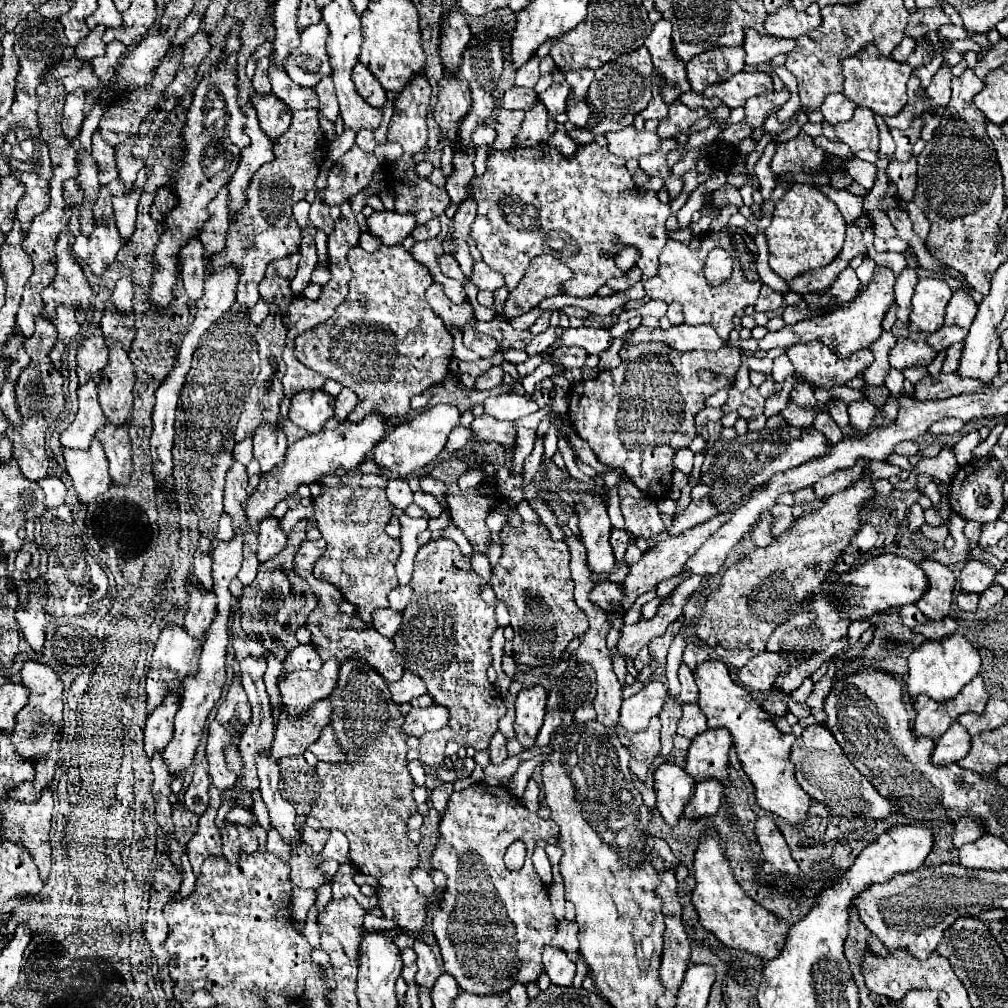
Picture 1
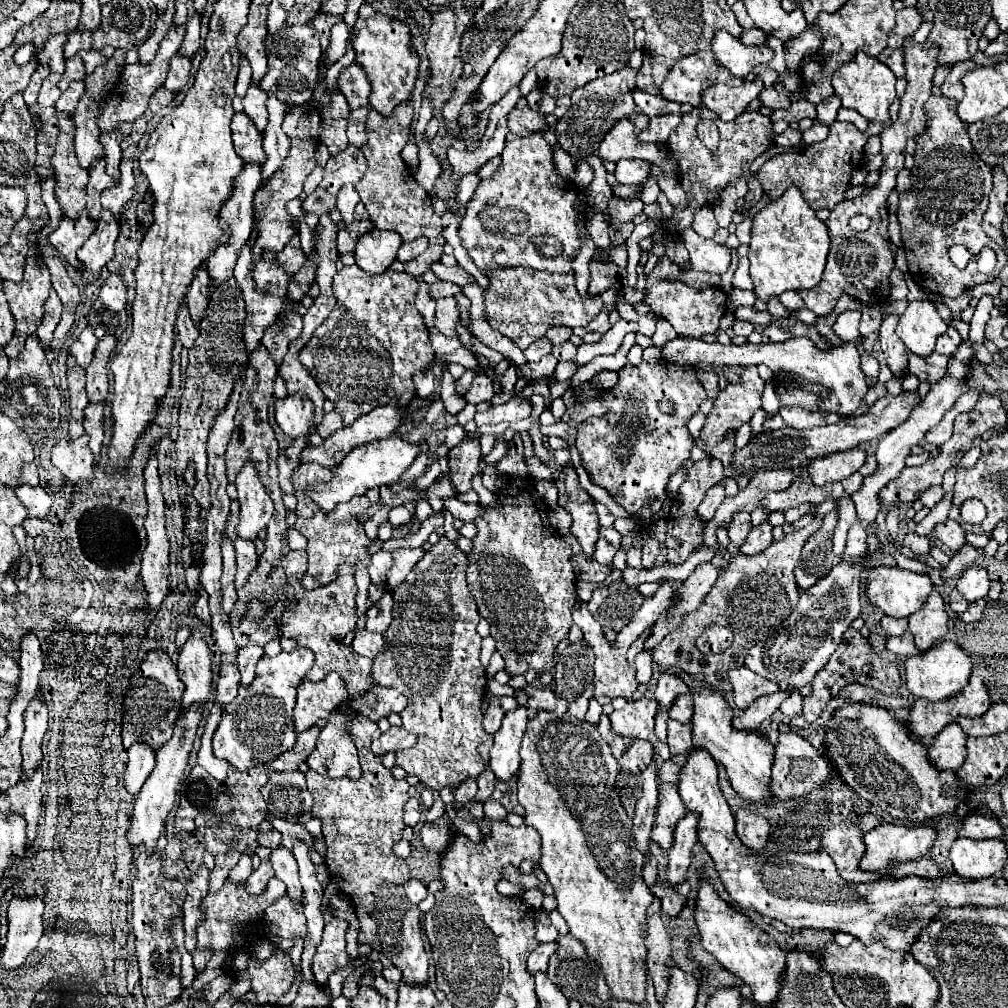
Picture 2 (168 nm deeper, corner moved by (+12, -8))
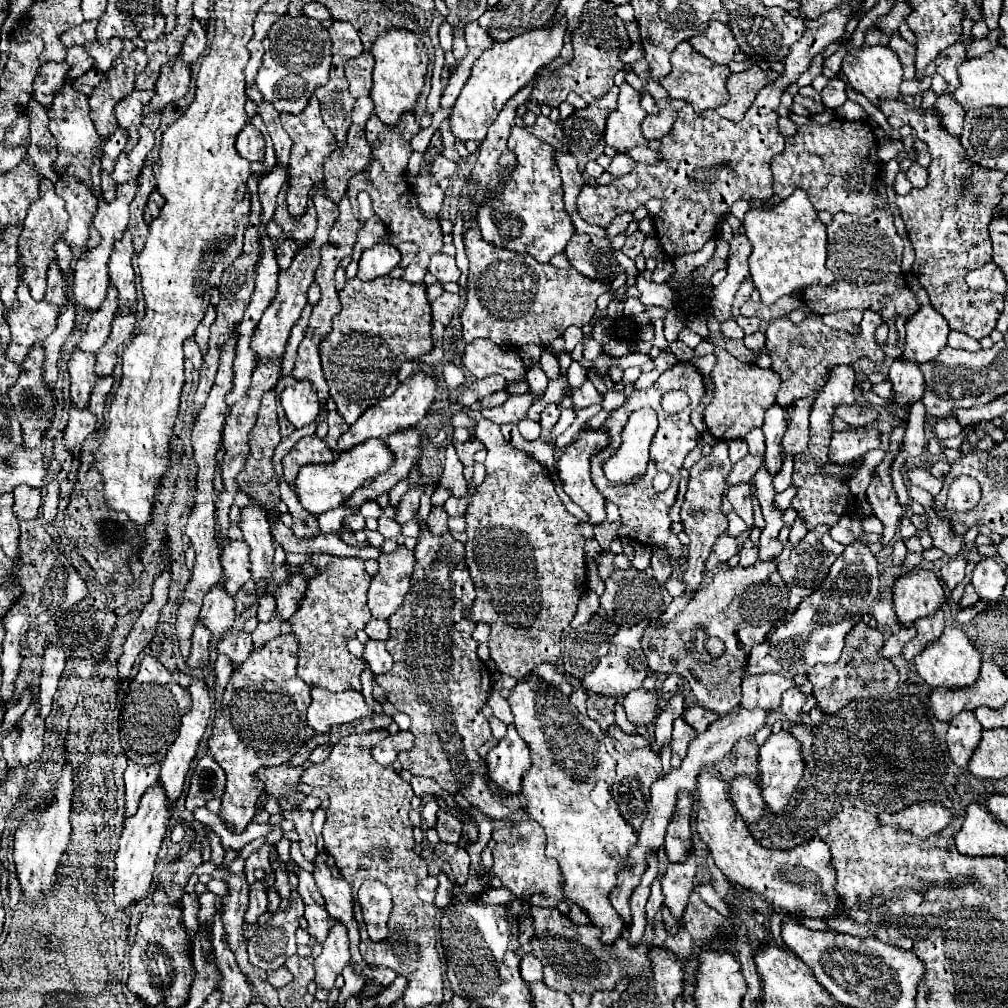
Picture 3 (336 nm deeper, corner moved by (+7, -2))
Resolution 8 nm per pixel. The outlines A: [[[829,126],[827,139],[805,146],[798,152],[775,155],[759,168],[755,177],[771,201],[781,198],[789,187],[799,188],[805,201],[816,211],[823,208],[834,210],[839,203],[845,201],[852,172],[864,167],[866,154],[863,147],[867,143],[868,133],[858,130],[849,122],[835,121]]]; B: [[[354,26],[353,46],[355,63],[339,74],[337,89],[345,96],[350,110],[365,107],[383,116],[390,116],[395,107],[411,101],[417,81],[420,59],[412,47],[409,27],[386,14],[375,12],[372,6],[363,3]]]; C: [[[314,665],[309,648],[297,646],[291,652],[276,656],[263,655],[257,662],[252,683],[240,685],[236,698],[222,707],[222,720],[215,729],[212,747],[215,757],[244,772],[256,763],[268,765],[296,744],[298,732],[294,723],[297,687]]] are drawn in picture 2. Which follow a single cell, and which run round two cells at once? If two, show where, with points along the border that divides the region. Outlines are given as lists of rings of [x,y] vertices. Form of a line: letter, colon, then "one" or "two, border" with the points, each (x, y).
A: one
B: two, border (355, 63), (364, 70), (366, 78), (370, 83), (370, 91), (367, 96), (369, 107)
C: one

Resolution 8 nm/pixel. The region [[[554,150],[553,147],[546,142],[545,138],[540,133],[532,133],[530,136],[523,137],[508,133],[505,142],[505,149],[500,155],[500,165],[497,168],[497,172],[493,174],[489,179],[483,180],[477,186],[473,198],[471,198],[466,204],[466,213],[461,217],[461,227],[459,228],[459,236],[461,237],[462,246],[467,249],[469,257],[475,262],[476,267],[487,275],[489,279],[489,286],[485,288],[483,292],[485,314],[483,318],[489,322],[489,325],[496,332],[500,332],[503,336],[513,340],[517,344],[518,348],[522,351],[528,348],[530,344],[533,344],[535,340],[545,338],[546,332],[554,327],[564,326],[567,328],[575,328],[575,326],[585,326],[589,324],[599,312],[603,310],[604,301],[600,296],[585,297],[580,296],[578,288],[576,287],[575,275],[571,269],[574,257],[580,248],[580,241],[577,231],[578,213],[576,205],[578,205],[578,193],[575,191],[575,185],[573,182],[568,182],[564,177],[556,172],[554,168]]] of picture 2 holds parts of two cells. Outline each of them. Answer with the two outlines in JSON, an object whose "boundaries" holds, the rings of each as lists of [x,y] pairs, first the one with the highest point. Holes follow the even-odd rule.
{"boundaries":[[[[508,133],[505,142],[505,149],[500,155],[500,165],[497,168],[497,172],[493,174],[489,179],[483,180],[477,186],[473,198],[471,198],[466,204],[466,213],[461,217],[461,227],[459,228],[459,236],[461,237],[462,246],[467,249],[469,257],[475,262],[476,267],[483,273],[486,271],[492,271],[497,268],[508,268],[508,267],[529,267],[533,270],[540,270],[558,274],[569,274],[573,275],[571,264],[573,263],[574,257],[580,248],[580,241],[577,231],[578,213],[576,205],[578,205],[578,193],[575,191],[575,185],[573,182],[568,182],[564,177],[556,172],[554,168],[554,150],[553,147],[546,142],[545,138],[540,133],[532,133],[530,136],[523,137]]],[[[529,267],[497,268],[485,273],[489,279],[489,286],[483,292],[485,314],[483,318],[496,332],[513,340],[522,351],[533,344],[535,340],[545,338],[546,332],[554,327],[564,326],[575,328],[589,324],[599,312],[603,310],[604,301],[600,296],[580,296],[576,287],[575,275],[558,274],[533,270]]]]}

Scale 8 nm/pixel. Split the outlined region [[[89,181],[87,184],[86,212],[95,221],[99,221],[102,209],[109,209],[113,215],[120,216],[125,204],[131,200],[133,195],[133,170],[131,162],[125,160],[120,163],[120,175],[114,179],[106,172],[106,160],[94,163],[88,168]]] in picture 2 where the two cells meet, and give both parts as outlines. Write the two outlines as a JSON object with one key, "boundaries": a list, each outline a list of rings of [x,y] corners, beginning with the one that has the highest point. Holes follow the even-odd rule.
{"boundaries":[[[[102,157],[101,160],[94,163],[92,167],[88,168],[89,181],[87,184],[87,200],[86,212],[95,221],[99,221],[102,211],[102,204],[100,196],[105,189],[112,188],[115,185],[116,179],[106,172],[106,160]]],[[[129,160],[121,162],[120,175],[116,179],[115,185],[101,193],[102,209],[109,209],[113,215],[120,216],[125,204],[131,200],[131,196],[134,196],[135,179],[133,178],[133,170],[131,170],[131,162]]]]}

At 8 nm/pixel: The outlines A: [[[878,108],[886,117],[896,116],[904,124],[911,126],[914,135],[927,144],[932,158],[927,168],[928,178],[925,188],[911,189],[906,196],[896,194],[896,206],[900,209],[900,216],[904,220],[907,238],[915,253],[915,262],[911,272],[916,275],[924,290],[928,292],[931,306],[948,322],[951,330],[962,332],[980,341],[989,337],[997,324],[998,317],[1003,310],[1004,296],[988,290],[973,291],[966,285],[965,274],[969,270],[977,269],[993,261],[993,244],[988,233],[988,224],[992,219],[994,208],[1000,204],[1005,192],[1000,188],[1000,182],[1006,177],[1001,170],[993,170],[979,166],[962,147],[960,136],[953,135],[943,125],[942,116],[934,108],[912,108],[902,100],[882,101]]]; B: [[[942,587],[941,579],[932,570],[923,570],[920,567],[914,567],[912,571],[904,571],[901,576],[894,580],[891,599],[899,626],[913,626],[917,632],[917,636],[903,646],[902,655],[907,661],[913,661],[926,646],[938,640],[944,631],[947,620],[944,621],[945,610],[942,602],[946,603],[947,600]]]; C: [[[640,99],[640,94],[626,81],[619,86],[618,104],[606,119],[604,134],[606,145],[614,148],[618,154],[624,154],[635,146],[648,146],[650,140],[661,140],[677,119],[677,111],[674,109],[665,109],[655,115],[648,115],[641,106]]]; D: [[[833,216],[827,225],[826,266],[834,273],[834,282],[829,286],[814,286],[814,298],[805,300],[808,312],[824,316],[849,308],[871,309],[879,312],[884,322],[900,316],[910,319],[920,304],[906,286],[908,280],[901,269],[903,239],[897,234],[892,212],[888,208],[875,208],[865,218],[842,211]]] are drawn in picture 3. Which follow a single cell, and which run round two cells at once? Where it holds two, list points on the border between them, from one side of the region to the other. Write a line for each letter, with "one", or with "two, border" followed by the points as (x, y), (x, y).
A: one
B: two, border (942, 608), (935, 609), (928, 615), (918, 618), (913, 625)
C: two, border (648, 115), (640, 124), (641, 134), (648, 140)
D: one

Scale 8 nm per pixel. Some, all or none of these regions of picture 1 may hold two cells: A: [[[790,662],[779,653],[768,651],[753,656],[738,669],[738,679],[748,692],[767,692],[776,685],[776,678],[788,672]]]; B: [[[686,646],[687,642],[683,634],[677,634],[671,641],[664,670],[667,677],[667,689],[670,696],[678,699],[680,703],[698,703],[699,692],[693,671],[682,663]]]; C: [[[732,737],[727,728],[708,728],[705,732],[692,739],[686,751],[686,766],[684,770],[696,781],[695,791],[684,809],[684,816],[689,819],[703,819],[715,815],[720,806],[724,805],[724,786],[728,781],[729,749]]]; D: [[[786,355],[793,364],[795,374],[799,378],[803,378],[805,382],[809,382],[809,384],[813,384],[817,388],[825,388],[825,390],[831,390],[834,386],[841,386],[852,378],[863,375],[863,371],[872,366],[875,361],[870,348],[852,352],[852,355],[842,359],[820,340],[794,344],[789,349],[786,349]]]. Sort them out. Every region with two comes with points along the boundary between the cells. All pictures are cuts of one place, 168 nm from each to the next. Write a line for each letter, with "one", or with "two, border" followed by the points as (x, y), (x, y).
A: one
B: two, border (681, 662), (677, 671), (679, 682), (678, 698)
C: two, border (696, 782), (709, 777), (717, 777), (725, 783)
D: one

